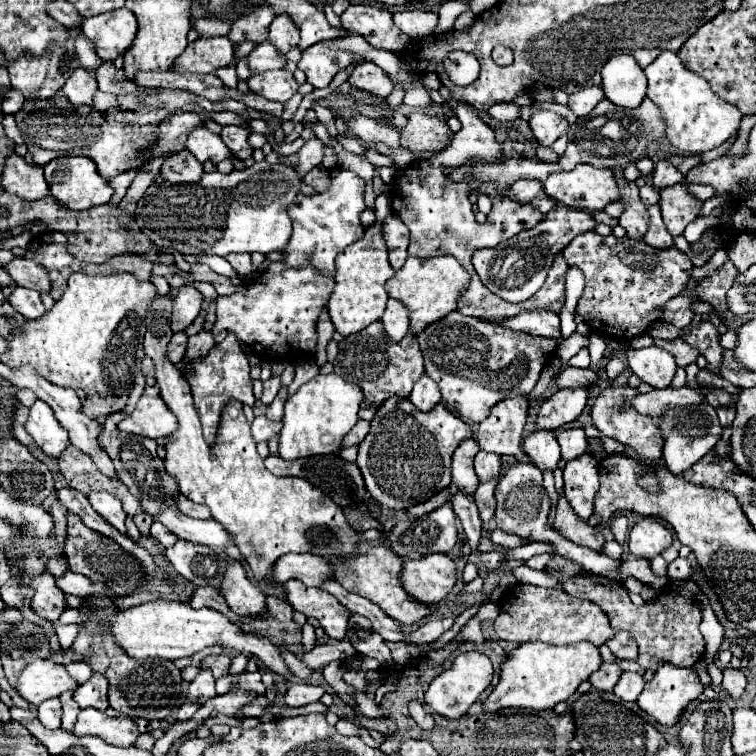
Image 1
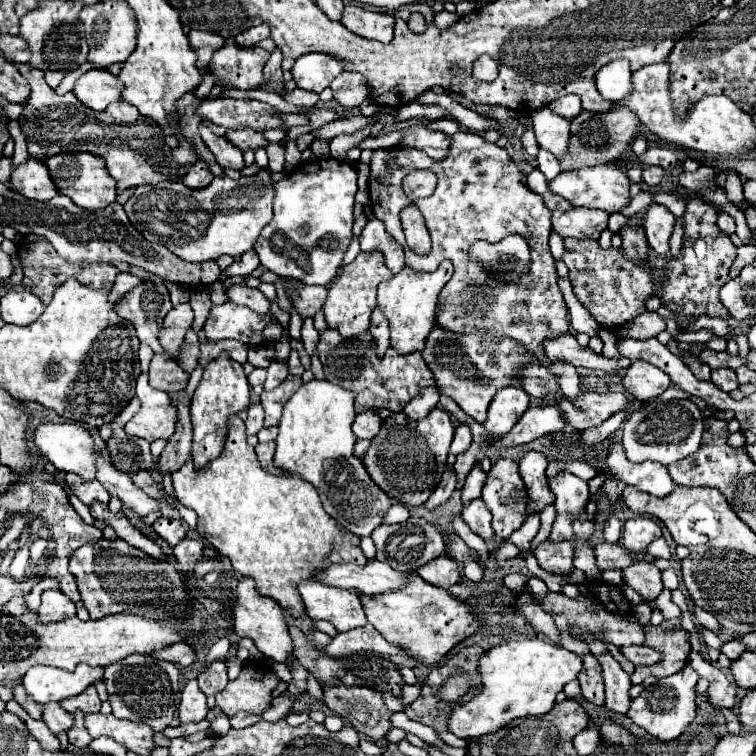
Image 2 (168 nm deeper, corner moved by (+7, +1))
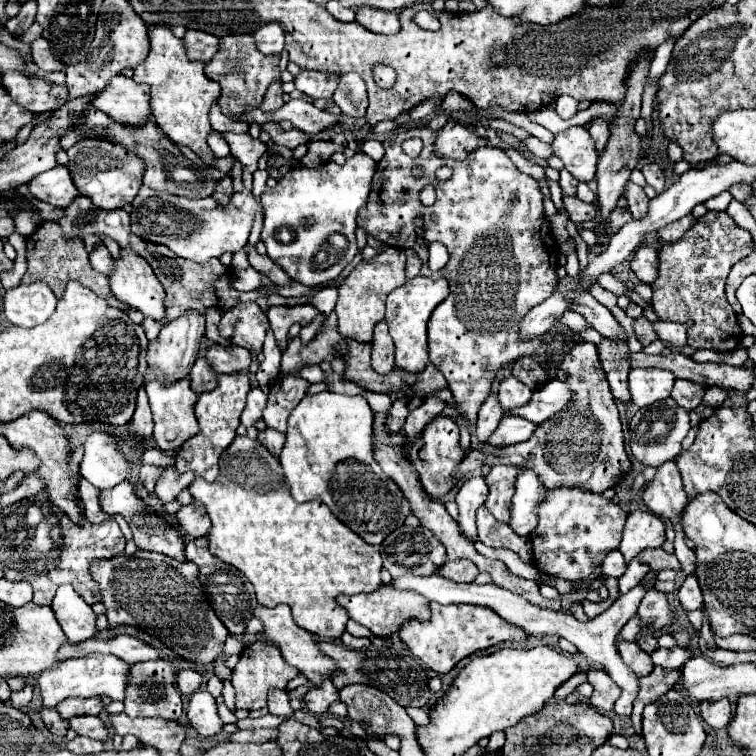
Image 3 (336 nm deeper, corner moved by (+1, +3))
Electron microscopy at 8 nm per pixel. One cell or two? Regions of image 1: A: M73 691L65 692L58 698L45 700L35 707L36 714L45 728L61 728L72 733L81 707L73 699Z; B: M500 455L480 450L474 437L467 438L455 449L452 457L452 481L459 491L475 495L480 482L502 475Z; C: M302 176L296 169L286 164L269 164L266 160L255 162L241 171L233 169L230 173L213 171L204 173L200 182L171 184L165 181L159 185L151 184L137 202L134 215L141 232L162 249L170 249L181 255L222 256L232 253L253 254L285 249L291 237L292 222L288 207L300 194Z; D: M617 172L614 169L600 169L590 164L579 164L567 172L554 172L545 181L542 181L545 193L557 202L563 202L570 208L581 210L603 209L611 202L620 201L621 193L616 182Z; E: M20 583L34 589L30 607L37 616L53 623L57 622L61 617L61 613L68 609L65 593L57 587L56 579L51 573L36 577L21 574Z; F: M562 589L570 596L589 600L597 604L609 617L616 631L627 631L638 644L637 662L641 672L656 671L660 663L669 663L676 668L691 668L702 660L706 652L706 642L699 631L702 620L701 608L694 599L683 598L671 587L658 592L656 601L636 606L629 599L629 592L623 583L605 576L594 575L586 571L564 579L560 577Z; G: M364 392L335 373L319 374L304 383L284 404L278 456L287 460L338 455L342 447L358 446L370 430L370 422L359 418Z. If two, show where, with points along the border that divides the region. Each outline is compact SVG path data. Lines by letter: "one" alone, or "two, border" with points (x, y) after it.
A: two, border (58, 697), (61, 704), (60, 727)
B: two, border (480, 451), (473, 458), (473, 469), (480, 481)
C: one
D: one
E: one
F: one
G: two, border (359, 420), (343, 437), (343, 446)

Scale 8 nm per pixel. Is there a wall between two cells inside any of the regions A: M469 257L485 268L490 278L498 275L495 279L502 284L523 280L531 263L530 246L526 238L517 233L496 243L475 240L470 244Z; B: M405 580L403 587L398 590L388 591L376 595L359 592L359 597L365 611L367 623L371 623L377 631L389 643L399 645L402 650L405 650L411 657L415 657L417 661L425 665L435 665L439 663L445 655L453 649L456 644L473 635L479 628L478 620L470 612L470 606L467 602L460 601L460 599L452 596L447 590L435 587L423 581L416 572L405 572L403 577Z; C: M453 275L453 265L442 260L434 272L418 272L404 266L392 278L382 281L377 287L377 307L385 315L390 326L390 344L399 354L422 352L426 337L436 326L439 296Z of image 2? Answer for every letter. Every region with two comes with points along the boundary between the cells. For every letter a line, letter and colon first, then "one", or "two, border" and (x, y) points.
A: one
B: one
C: one

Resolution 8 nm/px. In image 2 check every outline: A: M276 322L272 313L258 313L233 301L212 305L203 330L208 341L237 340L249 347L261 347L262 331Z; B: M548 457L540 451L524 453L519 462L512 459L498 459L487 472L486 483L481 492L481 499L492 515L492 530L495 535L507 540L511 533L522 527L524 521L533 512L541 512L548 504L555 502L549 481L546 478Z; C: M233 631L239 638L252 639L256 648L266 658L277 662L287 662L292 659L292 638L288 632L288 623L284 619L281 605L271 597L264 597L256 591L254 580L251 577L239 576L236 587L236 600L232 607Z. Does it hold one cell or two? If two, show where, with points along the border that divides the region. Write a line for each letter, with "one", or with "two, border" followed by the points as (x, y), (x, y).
A: one
B: two, border (519, 462), (519, 475), (526, 487), (526, 495), (529, 498), (527, 505), (529, 513)
C: one

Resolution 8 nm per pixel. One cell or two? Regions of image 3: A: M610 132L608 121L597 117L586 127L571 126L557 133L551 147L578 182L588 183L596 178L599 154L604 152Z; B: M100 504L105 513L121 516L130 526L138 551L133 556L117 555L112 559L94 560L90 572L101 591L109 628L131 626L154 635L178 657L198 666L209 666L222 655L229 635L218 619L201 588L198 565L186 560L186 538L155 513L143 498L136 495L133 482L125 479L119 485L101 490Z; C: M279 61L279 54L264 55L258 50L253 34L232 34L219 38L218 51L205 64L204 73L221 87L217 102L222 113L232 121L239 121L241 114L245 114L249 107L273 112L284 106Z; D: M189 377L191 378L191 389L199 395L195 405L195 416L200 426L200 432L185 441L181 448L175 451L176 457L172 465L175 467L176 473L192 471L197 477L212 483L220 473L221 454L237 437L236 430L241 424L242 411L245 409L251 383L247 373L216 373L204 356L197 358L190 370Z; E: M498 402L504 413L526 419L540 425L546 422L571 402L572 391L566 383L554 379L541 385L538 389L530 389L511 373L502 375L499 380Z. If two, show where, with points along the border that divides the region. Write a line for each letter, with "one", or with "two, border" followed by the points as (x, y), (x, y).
A: two, border (586, 127), (594, 148), (599, 153)
B: two, border (138, 550), (149, 550), (166, 554), (176, 560), (185, 560)
C: two, border (279, 81), (276, 80), (265, 91), (259, 106)
D: two, border (219, 374), (214, 387), (199, 396)
E: two, border (533, 390), (530, 399), (525, 404), (512, 408), (508, 412)

